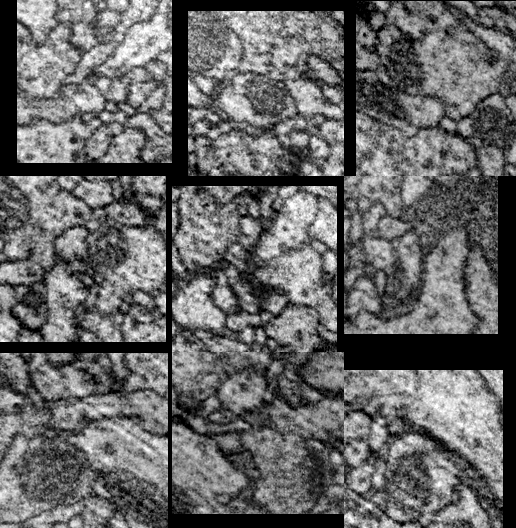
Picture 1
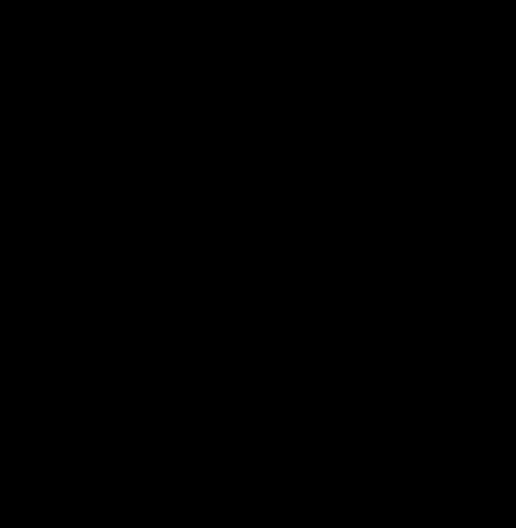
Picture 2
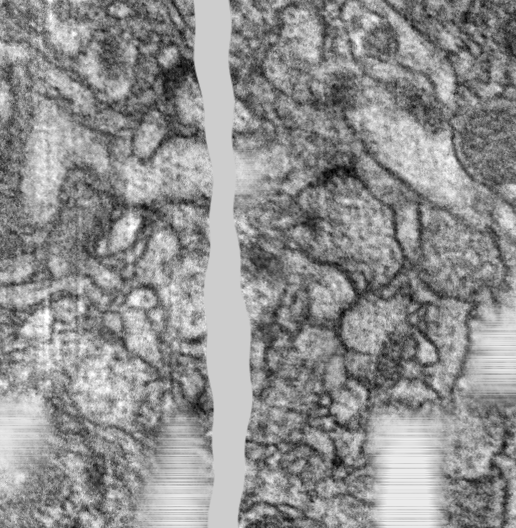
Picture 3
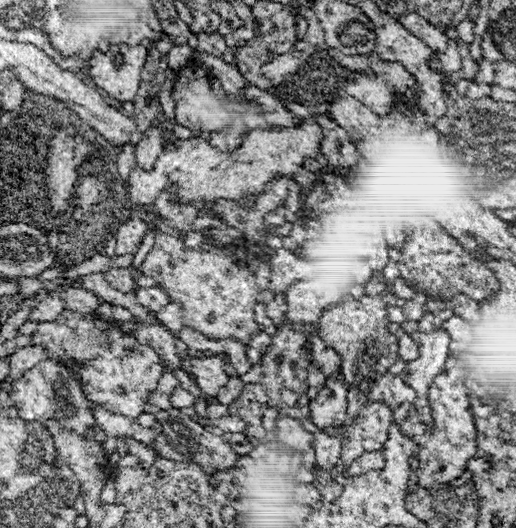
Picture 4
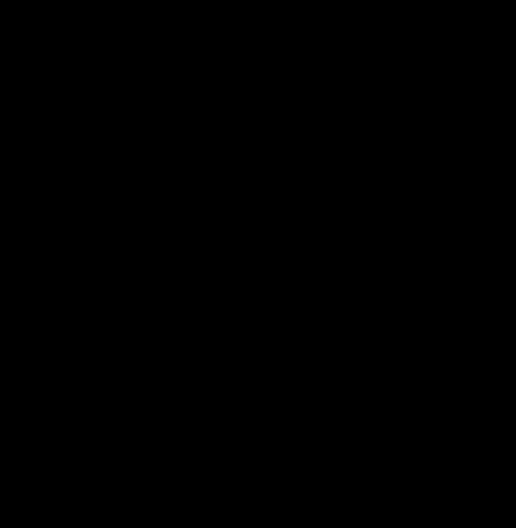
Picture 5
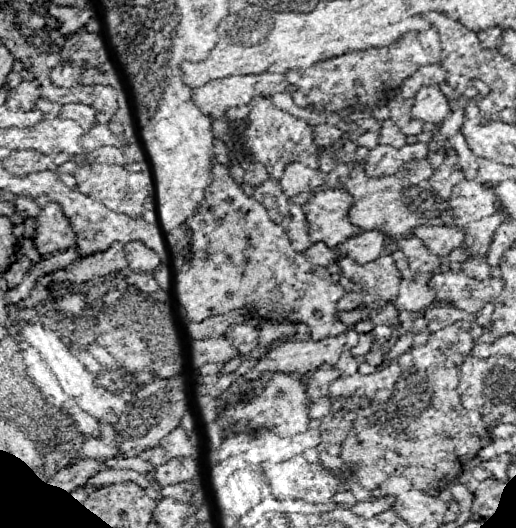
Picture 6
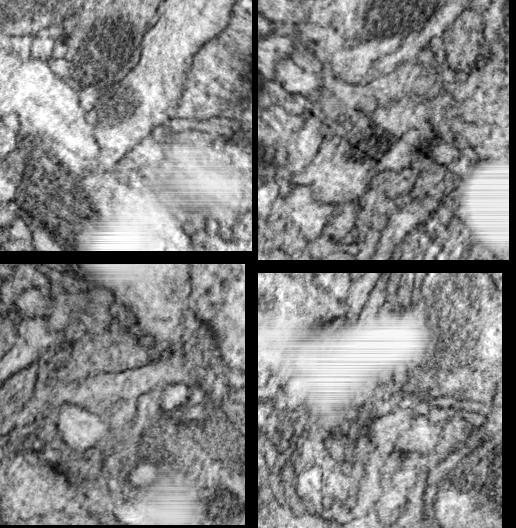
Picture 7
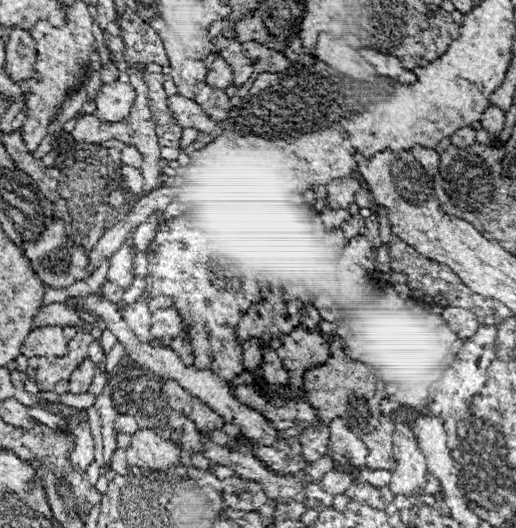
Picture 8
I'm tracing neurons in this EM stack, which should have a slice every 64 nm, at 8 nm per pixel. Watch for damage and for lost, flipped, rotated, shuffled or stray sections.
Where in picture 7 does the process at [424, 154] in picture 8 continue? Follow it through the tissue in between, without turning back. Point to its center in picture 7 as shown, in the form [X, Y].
[89, 95]

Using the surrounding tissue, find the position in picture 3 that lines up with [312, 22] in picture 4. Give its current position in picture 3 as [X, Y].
[339, 32]

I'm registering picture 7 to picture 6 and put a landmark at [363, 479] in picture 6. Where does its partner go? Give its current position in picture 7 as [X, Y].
[478, 395]

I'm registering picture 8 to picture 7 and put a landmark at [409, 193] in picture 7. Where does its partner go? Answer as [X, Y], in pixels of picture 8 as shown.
[298, 442]

